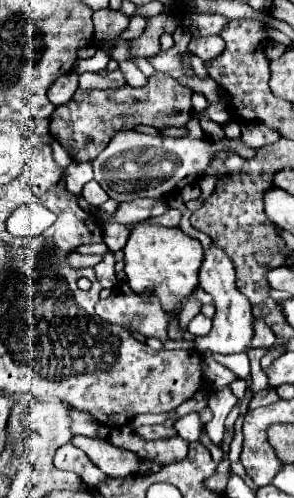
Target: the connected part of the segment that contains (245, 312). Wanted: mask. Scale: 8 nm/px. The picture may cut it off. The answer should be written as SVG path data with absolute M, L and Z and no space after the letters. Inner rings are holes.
M215 245L205 253L205 263L201 265L201 275L199 275L201 287L213 297L215 301L215 317L213 317L213 329L195 339L195 347L199 351L215 351L219 355L233 355L247 351L251 347L251 339L255 337L253 331L253 313L251 313L251 303L249 299L237 289L235 285L235 269L231 259Z

